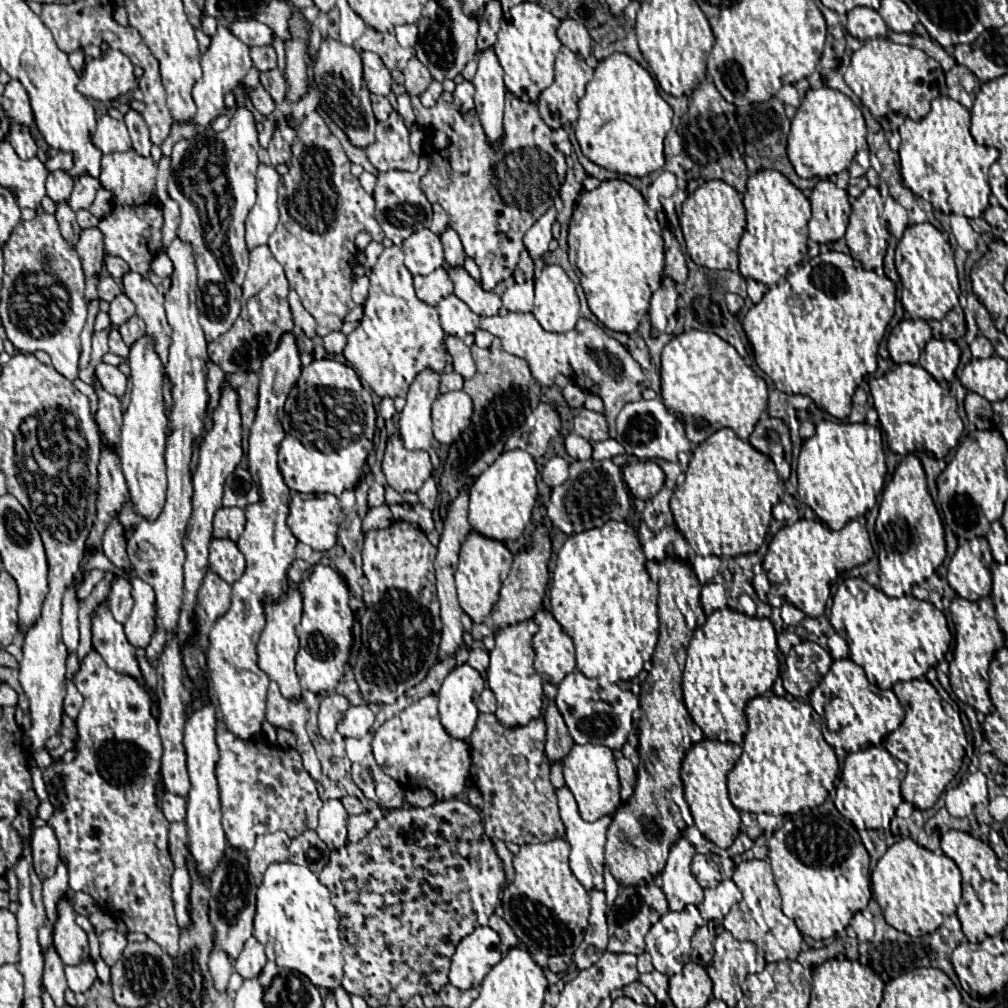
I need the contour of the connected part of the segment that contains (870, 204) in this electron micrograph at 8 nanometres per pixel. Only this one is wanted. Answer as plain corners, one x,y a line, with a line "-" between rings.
869,186
865,188
865,192
855,198
851,202
851,216
849,216
849,226
845,233
845,242
849,247
851,256
855,260
859,260
863,264
865,270
879,270
883,268
883,256
887,250
887,238
889,238
889,230
887,230
887,222
881,216
881,204
875,200
881,198
879,190

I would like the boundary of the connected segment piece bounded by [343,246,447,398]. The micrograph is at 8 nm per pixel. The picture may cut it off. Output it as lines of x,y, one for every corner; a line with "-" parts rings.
391,246
381,252
369,280
371,286
363,304
365,314
359,326
347,336
343,356
377,396
407,396
413,378
421,370
431,368
435,372
443,372
447,364
443,346
445,332
437,320
437,310
415,296
413,276
403,266
403,252
399,246

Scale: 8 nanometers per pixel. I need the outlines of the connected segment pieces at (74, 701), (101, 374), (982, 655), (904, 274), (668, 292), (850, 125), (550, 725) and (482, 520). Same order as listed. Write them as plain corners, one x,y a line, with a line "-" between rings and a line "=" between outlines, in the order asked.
67,680
65,686
67,686
67,696
65,696
65,714
67,714
69,718
75,720
75,718
77,718
77,712
79,712
79,708
81,708
81,704
83,704
83,696
81,696
81,692
75,688
73,680
=
99,362
95,366
95,376
99,380
99,384
109,392
109,394
115,394
117,398
123,396
125,388
127,388
127,378
119,372
119,368
115,366
109,366
105,362
=
955,598
951,602
951,618
955,624
955,656
949,664
949,682
955,696
975,708
977,712
989,714
993,712
993,702
987,694
989,686
989,664
997,650
1005,646
1003,632
995,620
995,606
991,598
983,598
979,602
969,602
965,598
=
913,224
905,230
895,250
895,266
903,285
901,304
913,320
941,320
959,304
959,280
953,262
953,250
933,224
=
663,278
661,288
653,294
651,308
649,308
651,336
653,338
657,338
659,334
665,332
669,317
676,314
678,297
679,294
675,290
675,282
671,278
=
833,88
809,90
791,120
791,132
787,142
787,156
801,178
831,180
839,172
847,170
855,154
867,148
867,128
859,106
855,106
845,94
=
549,702
545,712
545,724
547,724
547,742
545,742
545,754
551,764
563,762
563,758
573,748
573,738
569,736
569,730
555,706
555,702
=
509,450
501,454
471,486
469,524
475,532
491,540
517,540
525,530
525,520
531,520
531,510
537,498
537,466
525,450

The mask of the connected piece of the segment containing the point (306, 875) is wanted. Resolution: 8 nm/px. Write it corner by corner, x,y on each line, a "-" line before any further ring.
291,862
271,864
257,890
255,938
265,946
265,954
281,968
305,974
317,988
335,990
343,978
343,956
337,910
329,902
329,890
317,876

